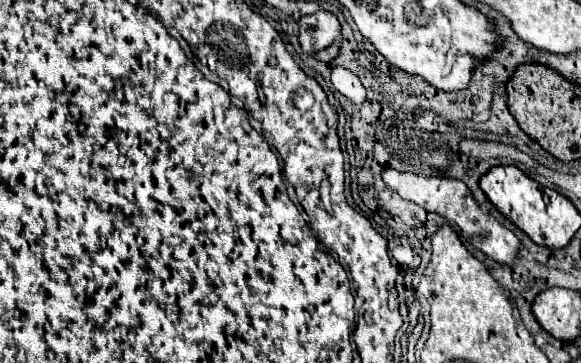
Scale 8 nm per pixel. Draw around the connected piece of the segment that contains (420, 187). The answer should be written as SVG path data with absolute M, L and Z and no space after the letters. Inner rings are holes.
M383 169L381 177L383 177L385 185L391 187L395 193L399 193L405 201L417 203L427 211L443 215L447 221L455 223L461 229L461 235L467 241L477 239L479 243L473 243L473 245L479 251L483 251L487 257L491 257L491 259L495 259L503 265L513 265L513 261L517 259L519 245L521 245L519 239L507 227L503 227L495 217L481 211L481 207L477 205L469 187L463 181L449 179L449 177L421 177L421 175L415 175L415 173L399 173L395 169Z

